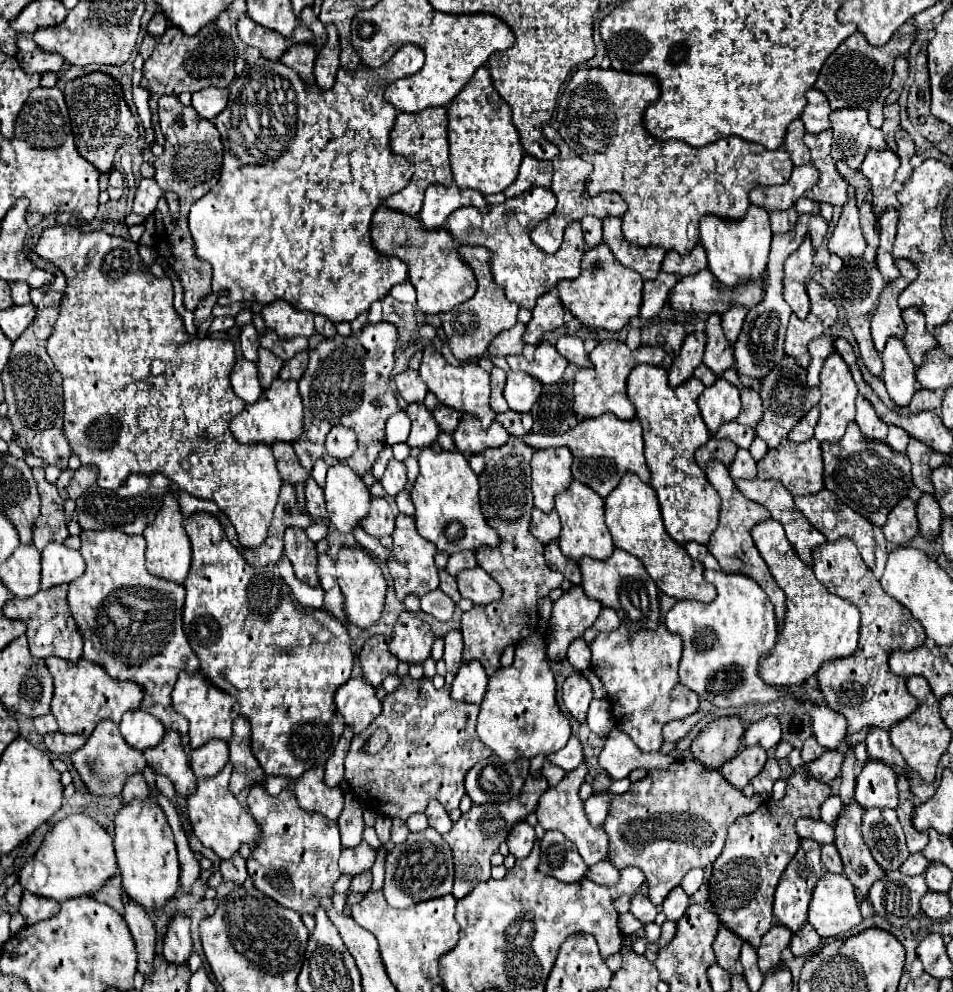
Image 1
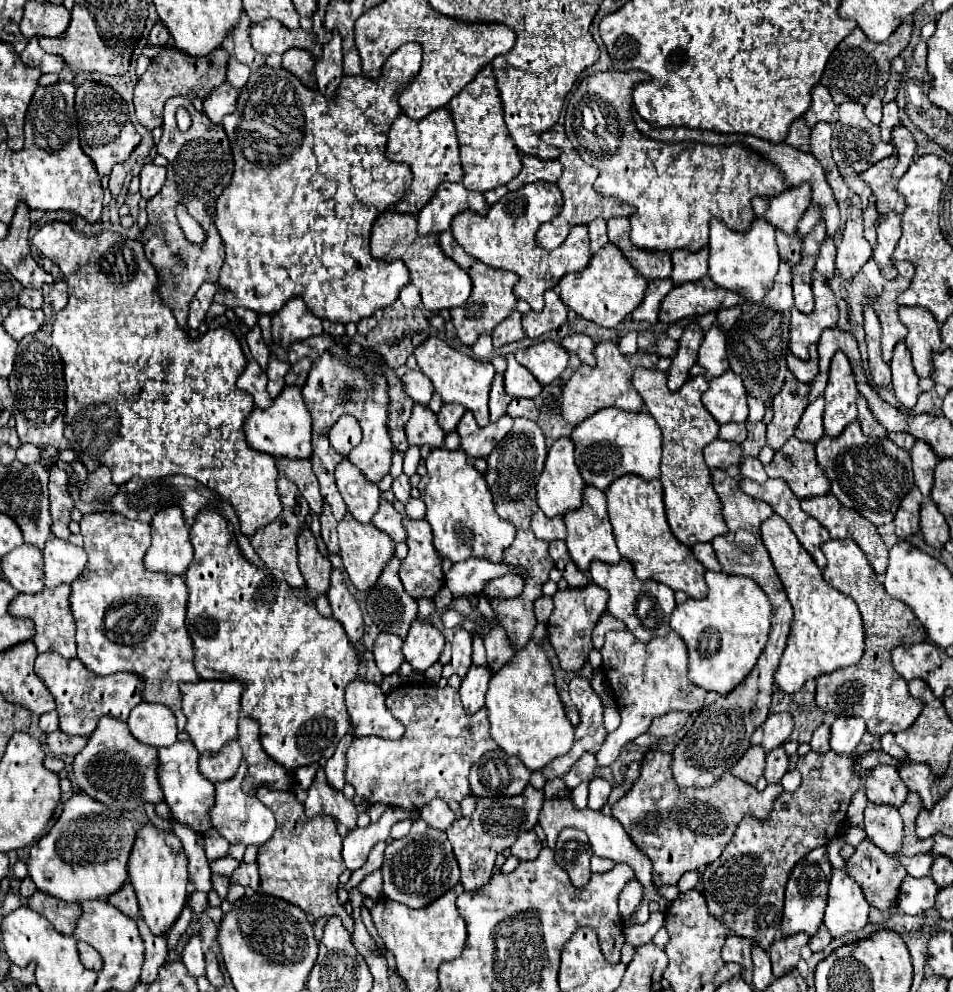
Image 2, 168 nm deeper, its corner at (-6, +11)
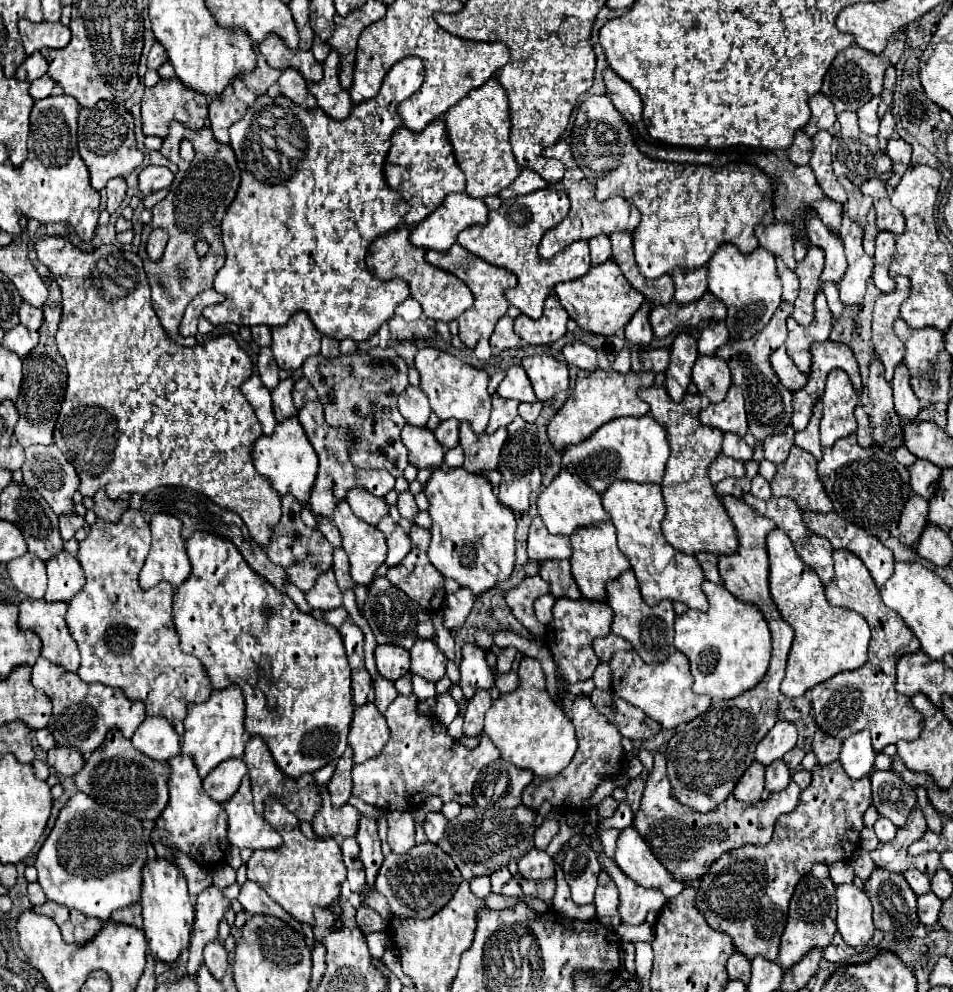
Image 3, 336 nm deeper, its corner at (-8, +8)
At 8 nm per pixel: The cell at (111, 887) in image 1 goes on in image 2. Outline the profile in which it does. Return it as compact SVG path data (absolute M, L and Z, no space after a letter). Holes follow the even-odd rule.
M125 881L125 885L113 893L113 897L107 897L107 901L117 907L121 913L125 913L127 917L131 919L137 919L139 917L139 907L137 907L137 897L135 897L135 891L131 887L129 881Z

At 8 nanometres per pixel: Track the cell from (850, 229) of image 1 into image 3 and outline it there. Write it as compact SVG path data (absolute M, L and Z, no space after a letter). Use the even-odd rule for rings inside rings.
M851 224L849 234L843 238L849 266L839 284L841 302L845 306L857 306L863 302L867 280L871 278L871 272L873 272L873 258L863 252L861 240L863 240L863 228L857 224Z

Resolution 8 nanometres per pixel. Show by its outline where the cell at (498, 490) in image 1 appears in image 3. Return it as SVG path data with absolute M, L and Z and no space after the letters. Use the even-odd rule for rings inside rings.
M519 416L507 426L509 438L501 450L499 472L503 474L503 482L499 484L499 500L513 512L525 514L529 510L529 494L541 486L541 472L539 472L539 442L537 442L537 428L521 420Z

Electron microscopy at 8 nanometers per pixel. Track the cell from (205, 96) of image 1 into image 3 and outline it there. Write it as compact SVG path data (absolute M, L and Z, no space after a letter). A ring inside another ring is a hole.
M227 88L221 100L209 102L211 130L221 144L229 144L229 126L241 120L245 112L247 112L247 104L237 100L237 96L233 94L233 88Z

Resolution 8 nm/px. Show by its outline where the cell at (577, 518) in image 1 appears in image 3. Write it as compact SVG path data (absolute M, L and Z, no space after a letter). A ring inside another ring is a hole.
M611 522L607 524L595 524L591 528L581 528L581 532L575 532L571 536L573 544L573 556L571 556L571 572L573 578L583 594L583 598L591 602L605 602L607 600L607 590L605 584L609 580L619 578L625 570L629 570L629 560L625 554L617 548L617 538L615 538L615 526Z

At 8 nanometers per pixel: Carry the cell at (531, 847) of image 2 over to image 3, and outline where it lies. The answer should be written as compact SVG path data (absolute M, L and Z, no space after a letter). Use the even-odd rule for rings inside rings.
M531 850L519 862L519 874L527 880L549 880L555 878L555 864L547 852Z

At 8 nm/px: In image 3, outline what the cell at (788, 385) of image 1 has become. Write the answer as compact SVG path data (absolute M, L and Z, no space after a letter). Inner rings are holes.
M789 426L785 430L785 434L779 434L779 436L769 436L765 442L763 442L763 452L765 452L765 460L773 462L773 464L781 464L783 460L787 460L789 456L789 450L793 446L793 428Z

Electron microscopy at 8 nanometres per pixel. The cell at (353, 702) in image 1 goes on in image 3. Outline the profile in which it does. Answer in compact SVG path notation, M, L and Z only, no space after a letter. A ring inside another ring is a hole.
M375 704L355 708L349 730L349 746L353 748L353 762L361 764L377 756L389 740L389 728Z

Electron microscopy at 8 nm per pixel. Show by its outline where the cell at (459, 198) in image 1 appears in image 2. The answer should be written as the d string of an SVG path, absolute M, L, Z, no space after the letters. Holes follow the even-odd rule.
M445 181L445 185L439 185L429 205L425 205L417 215L419 235L431 235L431 233L439 235L447 231L451 227L451 219L465 209L485 215L489 211L489 205L483 193L465 189L463 183Z

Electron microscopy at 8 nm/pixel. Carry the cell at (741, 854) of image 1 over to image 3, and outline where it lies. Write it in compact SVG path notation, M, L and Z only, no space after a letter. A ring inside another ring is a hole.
M839 762L815 766L811 774L813 780L809 788L801 792L797 808L777 818L769 844L731 850L719 872L707 872L699 880L695 906L705 916L707 924L717 932L729 934L735 950L749 960L755 956L767 960L777 958L789 900L801 876L811 872L815 862L829 866L839 860L849 860L859 848L863 812L873 802L869 778L851 780Z

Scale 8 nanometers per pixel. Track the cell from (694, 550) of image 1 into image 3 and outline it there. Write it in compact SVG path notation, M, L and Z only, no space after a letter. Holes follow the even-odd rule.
M701 552L697 554L697 560L705 572L705 580L709 582L721 582L721 576L717 572L717 556L715 554L707 554L707 552Z

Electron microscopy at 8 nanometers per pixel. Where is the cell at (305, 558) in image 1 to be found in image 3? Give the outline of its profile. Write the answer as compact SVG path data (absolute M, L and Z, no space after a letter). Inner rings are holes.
M327 570L323 576L319 576L317 584L305 594L307 602L315 610L331 610L343 606L343 592L335 584L335 576L331 570Z

